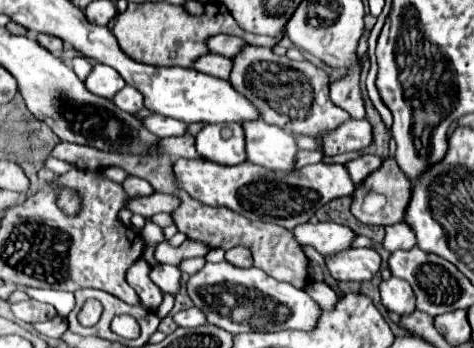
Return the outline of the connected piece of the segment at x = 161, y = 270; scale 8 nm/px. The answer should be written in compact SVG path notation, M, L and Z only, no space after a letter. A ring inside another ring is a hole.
M157 264L151 268L149 272L151 280L163 290L163 292L169 292L169 294L175 294L179 290L179 278L181 278L181 272L177 266L171 266L171 264Z

